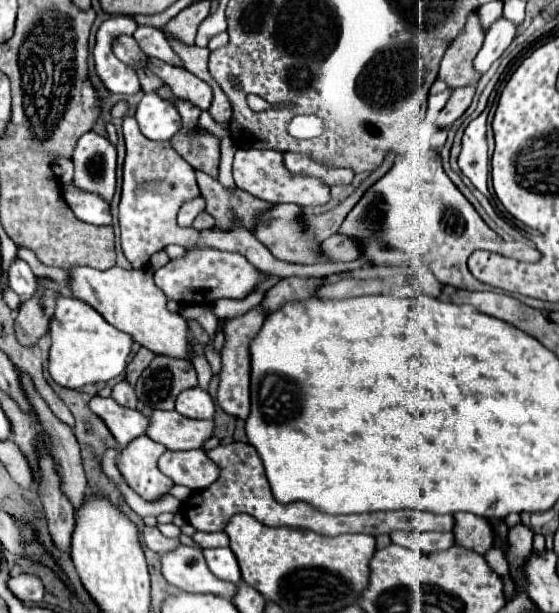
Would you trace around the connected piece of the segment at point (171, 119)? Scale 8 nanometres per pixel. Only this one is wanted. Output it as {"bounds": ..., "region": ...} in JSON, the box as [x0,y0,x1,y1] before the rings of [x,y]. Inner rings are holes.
{"bounds":[135,92,181,140],"region":[[[147,92],[143,96],[135,118],[149,140],[169,140],[181,128],[181,116],[173,102],[159,98],[157,92]]]}

